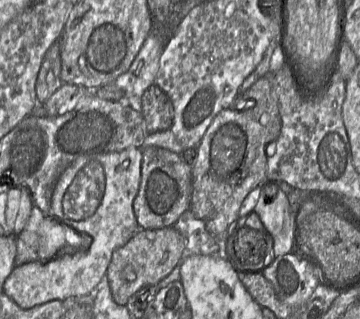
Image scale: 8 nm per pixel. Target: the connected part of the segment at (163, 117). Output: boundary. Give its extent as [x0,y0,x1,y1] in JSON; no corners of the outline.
[140,85,174,134]

